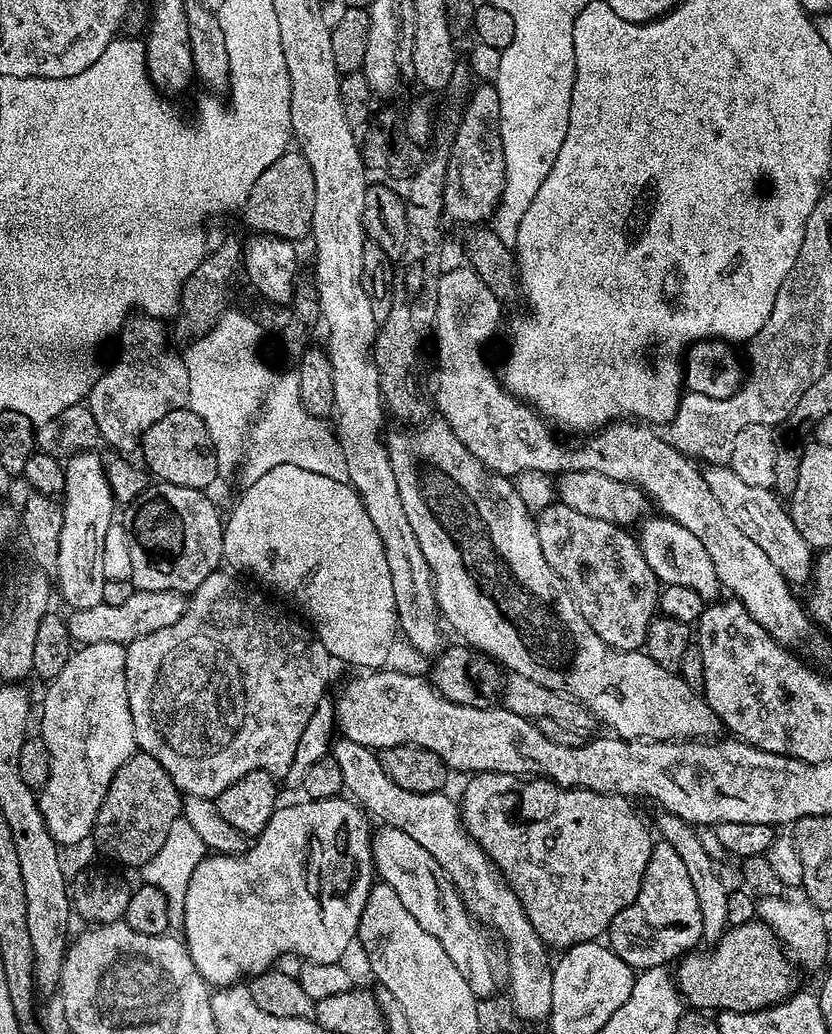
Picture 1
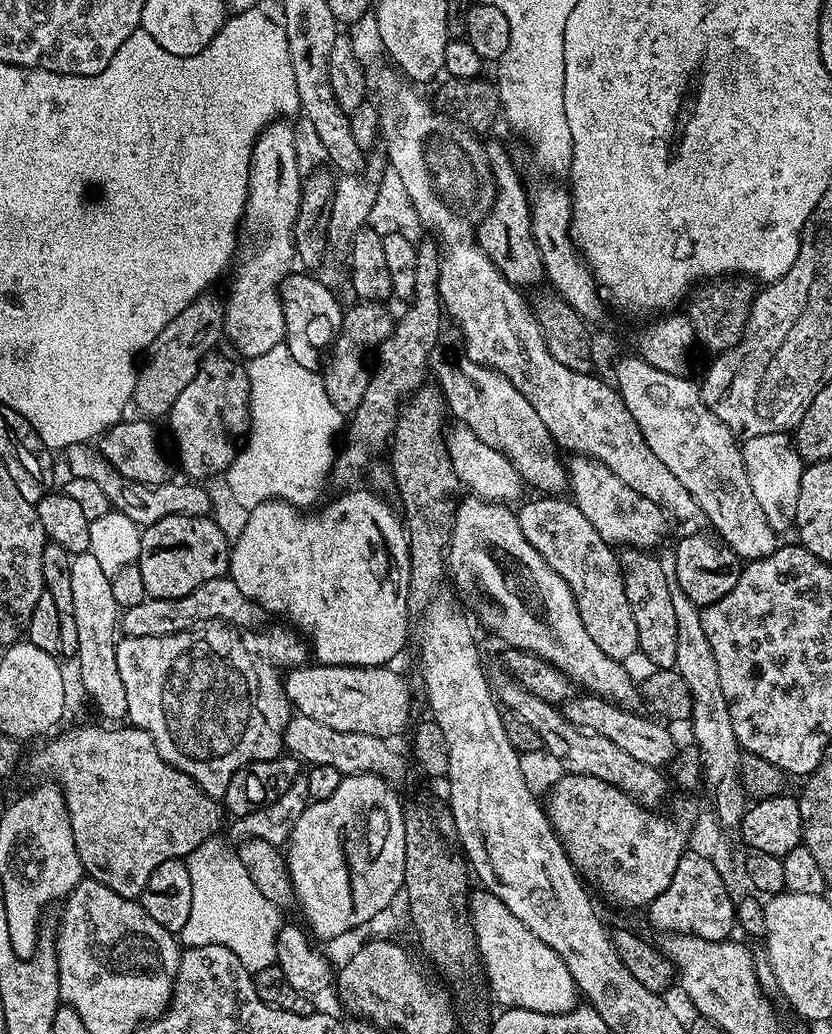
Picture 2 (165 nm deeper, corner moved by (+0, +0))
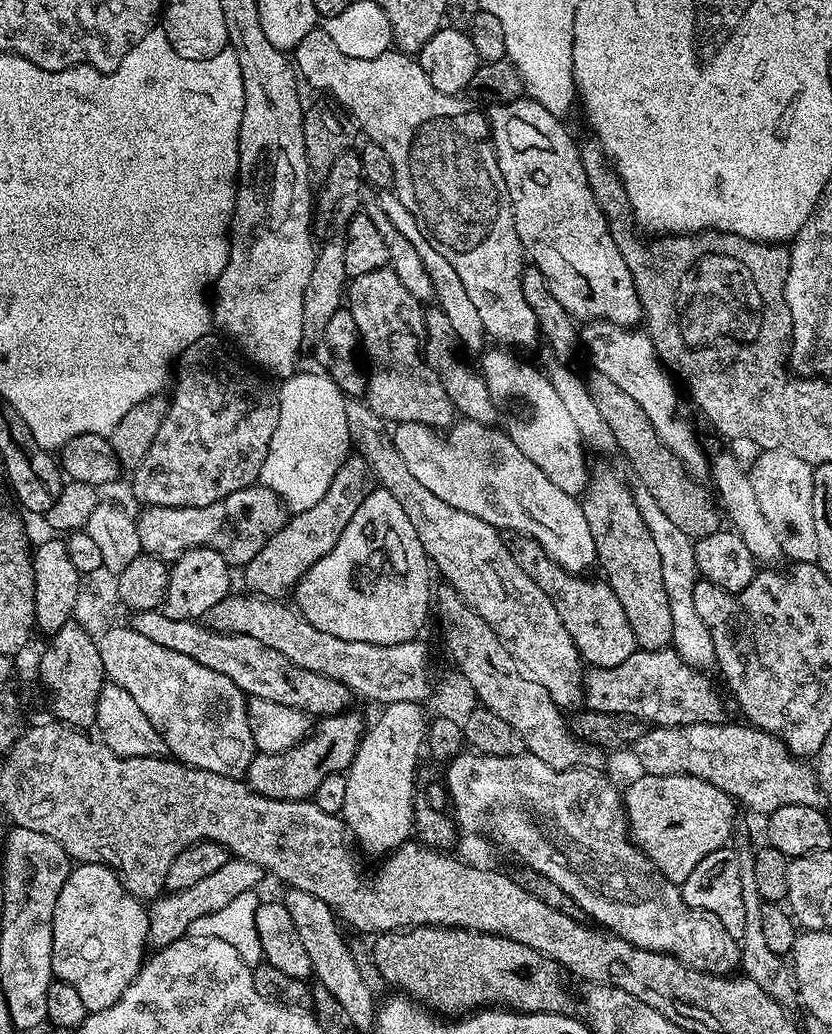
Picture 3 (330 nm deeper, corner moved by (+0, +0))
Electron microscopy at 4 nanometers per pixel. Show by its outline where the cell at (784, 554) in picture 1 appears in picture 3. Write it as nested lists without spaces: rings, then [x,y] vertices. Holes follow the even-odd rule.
[[[597,320],[583,325],[582,344],[583,347],[584,344],[588,347],[588,352],[592,355],[591,367],[606,374],[606,378],[613,382],[618,382],[618,386],[622,386],[622,390],[626,390],[626,394],[638,402],[646,418],[650,418],[660,441],[682,461],[684,468],[697,478],[707,477],[710,472],[709,453],[704,453],[691,422],[676,416],[676,411],[680,408],[680,396],[672,385],[673,377],[660,363],[660,357],[652,347],[652,339],[648,337],[647,331],[626,330],[617,324]]]

